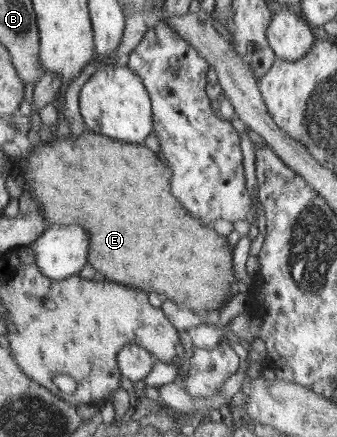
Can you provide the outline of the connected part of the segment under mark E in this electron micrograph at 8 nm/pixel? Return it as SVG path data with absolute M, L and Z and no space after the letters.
M85 131L82 135L70 136L64 138L55 134L53 136L47 137L43 135L43 141L38 143L33 149L29 148L27 158L21 157L18 160L19 167L24 164L27 167L27 172L25 172L25 184L23 186L23 192L29 191L31 197L35 199L33 203L37 203L41 207L41 211L45 213L45 221L50 225L55 225L55 223L65 223L65 225L81 225L89 231L91 239L89 241L89 265L99 271L102 275L106 277L106 280L113 281L117 284L122 284L125 286L131 286L133 289L139 289L140 291L146 292L157 292L164 295L165 299L170 299L171 301L180 305L180 303L189 303L193 312L198 314L206 314L211 311L221 311L225 305L233 298L231 294L231 284L237 284L237 277L235 277L235 271L233 271L233 247L229 246L229 241L227 237L219 235L214 228L208 227L205 229L205 225L201 225L199 219L193 221L193 217L189 217L189 213L185 213L185 209L181 209L181 205L177 205L175 197L169 193L169 163L165 165L159 161L158 155L155 155L151 150L147 149L144 144L129 144L122 143L119 141L111 140L107 137L95 134L91 131Z

